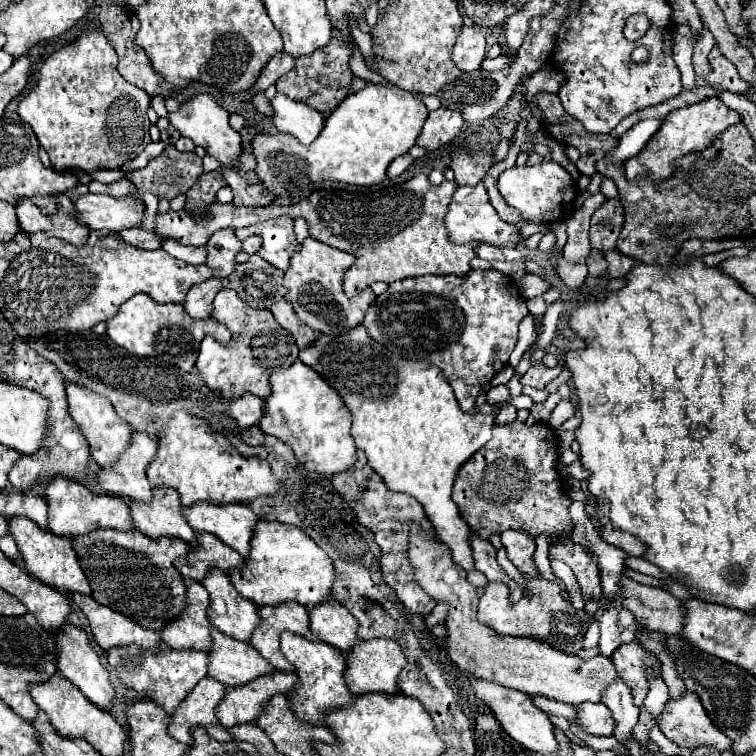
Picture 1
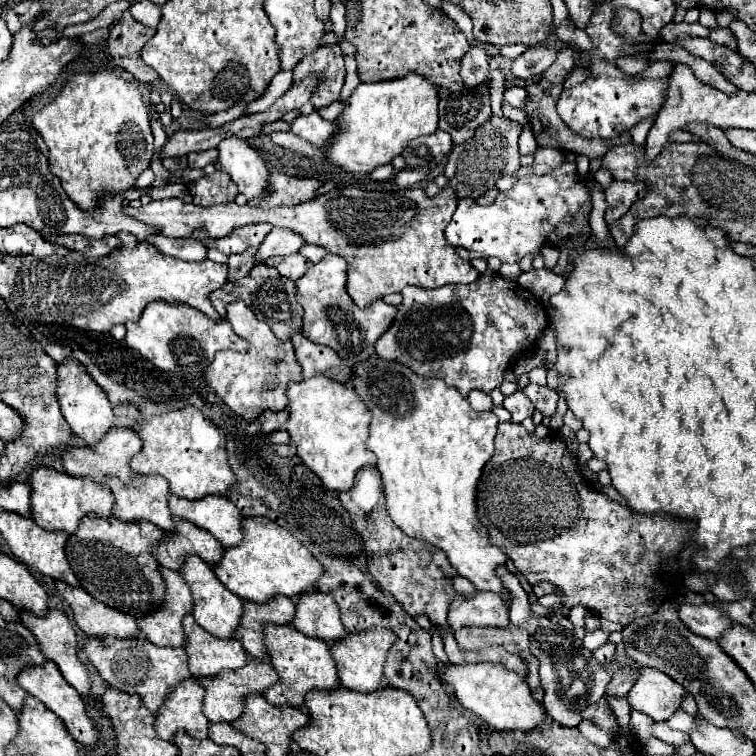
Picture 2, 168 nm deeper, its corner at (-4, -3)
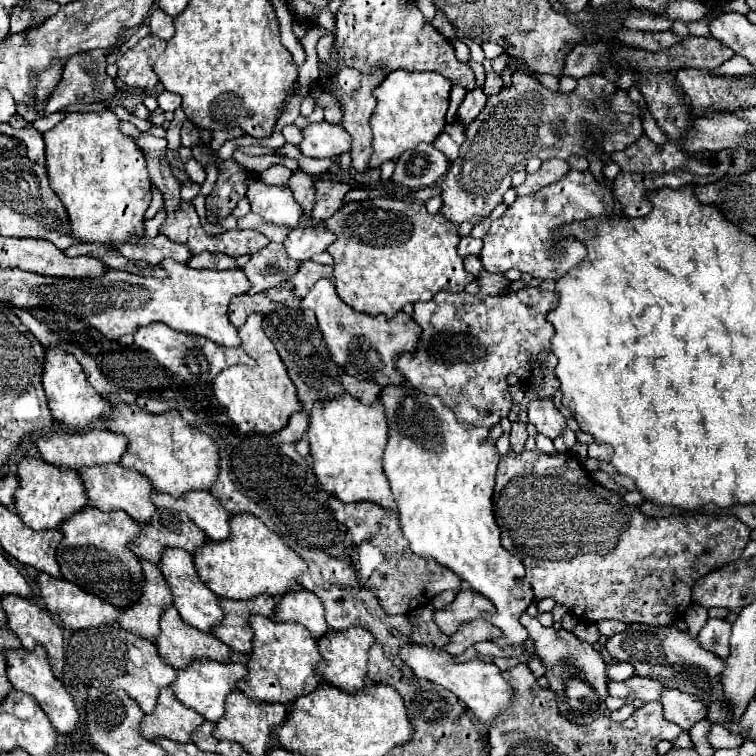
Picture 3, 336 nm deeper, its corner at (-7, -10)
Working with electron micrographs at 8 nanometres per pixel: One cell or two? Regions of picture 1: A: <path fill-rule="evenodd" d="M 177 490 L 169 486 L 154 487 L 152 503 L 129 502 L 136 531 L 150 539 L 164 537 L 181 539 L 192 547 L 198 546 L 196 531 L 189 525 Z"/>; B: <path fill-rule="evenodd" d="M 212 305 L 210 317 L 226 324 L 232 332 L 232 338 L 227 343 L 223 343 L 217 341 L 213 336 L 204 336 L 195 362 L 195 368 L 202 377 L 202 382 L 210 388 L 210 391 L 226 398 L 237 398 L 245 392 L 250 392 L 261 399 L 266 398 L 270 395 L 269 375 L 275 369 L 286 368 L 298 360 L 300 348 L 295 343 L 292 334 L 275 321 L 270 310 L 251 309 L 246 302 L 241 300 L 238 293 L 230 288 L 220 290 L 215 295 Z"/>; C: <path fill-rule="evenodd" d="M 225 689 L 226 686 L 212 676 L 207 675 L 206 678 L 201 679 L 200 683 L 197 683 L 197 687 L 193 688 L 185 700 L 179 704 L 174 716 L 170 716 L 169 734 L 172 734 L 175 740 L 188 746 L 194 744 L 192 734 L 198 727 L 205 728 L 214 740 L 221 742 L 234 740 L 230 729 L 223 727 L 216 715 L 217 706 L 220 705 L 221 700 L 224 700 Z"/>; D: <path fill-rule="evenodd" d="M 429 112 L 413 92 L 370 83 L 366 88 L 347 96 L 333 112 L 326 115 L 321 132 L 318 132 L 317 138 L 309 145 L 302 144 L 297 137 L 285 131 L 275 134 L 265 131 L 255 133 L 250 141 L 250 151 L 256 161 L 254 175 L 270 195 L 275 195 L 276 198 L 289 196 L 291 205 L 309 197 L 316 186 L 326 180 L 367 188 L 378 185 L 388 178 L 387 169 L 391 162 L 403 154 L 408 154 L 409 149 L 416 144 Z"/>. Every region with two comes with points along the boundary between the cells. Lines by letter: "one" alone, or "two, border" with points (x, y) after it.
A: one
B: one
C: one
D: one

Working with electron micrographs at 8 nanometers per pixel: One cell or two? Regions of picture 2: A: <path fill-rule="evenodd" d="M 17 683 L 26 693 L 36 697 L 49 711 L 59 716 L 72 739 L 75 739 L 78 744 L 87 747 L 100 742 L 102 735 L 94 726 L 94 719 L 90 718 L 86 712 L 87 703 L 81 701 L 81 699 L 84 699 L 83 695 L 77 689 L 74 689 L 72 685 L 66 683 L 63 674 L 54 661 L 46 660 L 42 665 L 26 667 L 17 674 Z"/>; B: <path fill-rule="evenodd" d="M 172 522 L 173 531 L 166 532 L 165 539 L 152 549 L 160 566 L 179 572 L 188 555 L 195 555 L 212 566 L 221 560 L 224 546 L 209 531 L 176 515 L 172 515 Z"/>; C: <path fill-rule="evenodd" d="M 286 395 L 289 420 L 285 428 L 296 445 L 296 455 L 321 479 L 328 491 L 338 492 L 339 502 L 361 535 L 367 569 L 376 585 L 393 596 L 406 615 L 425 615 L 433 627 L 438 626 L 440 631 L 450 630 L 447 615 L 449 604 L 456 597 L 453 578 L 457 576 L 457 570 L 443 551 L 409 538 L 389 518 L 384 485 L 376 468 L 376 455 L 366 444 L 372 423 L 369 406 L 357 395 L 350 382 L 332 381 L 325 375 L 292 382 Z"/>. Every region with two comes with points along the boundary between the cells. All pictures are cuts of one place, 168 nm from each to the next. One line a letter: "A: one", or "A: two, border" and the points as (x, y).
A: one
B: one
C: two, border (375, 467), (372, 465), (363, 466), (356, 473), (352, 485), (347, 490), (338, 492)

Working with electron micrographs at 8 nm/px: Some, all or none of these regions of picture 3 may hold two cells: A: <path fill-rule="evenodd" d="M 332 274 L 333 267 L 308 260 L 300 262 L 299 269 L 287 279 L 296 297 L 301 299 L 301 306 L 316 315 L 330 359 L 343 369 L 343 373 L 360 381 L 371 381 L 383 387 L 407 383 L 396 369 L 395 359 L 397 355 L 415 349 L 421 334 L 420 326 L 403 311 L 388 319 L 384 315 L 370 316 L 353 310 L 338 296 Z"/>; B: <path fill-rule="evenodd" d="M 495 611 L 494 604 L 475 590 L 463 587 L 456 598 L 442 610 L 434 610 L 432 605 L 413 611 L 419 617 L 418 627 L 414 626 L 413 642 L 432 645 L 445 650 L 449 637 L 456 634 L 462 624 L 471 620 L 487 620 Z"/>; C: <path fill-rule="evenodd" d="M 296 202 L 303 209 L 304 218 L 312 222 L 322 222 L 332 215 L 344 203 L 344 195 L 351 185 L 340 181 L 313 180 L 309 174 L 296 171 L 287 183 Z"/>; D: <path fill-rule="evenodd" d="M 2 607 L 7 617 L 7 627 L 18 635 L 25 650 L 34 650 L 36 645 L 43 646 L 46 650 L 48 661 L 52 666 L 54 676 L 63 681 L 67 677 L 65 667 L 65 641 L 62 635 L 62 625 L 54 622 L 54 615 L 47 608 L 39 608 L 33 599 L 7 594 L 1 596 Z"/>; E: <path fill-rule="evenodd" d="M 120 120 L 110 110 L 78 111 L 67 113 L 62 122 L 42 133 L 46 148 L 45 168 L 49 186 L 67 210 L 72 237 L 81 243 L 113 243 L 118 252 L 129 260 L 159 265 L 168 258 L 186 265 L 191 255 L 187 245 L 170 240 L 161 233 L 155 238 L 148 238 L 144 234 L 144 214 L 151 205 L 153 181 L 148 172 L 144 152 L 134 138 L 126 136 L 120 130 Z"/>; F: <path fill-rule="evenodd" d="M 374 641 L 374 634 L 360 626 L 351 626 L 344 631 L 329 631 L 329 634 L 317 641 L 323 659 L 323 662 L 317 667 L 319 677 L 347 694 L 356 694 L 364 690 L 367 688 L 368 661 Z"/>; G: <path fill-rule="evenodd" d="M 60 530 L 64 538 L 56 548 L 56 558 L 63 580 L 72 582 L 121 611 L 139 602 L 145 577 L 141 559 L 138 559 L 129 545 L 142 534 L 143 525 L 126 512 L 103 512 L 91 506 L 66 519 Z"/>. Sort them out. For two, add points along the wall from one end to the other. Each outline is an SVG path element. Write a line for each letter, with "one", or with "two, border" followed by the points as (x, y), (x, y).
A: two, border (330, 277), (321, 277), (300, 298)
B: two, border (435, 611), (433, 614), (435, 623), (449, 636)
C: two, border (315, 182), (312, 187), (314, 200), (308, 212), (311, 219)
D: one
E: two, border (144, 236), (141, 235), (135, 240), (118, 241), (114, 244)
F: one
G: one

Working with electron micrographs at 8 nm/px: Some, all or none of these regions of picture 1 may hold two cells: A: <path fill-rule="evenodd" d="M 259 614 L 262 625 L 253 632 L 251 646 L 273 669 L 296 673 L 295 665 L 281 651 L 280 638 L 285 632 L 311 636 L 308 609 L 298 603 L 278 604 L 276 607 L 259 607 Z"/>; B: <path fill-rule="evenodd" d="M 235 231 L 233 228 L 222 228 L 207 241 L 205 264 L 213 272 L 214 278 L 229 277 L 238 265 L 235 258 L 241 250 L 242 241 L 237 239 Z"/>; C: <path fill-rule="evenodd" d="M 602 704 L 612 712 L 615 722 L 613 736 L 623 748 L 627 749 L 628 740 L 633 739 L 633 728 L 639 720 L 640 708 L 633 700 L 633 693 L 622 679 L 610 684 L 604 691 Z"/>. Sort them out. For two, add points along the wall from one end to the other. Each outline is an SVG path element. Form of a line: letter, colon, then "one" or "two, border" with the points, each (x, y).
A: one
B: one
C: one

